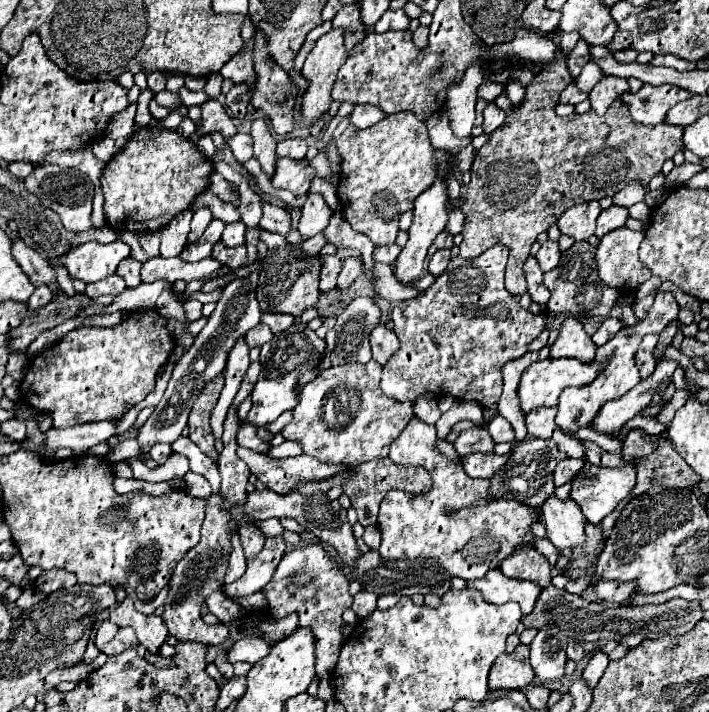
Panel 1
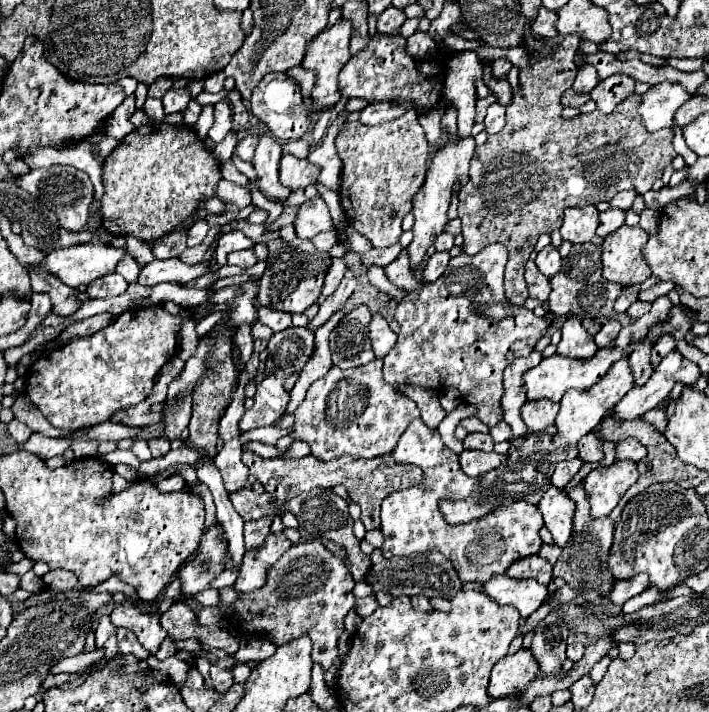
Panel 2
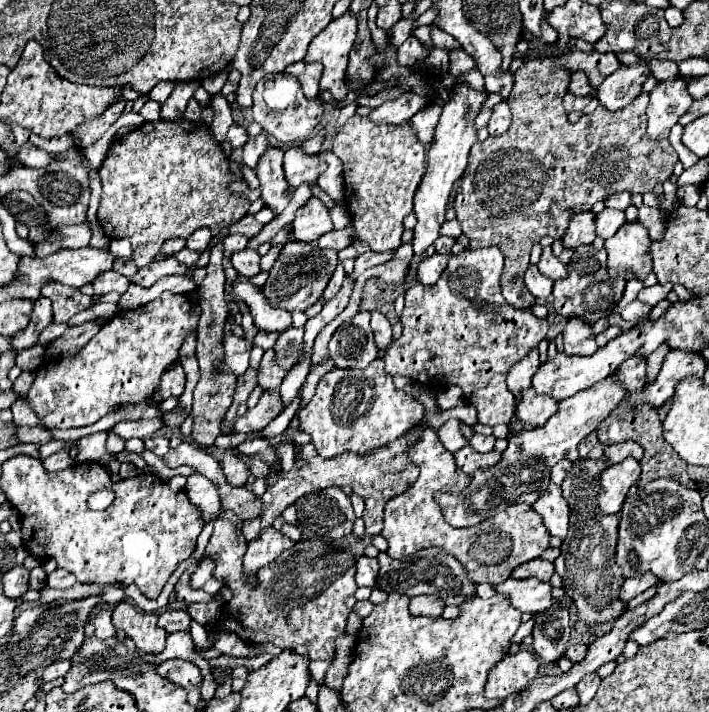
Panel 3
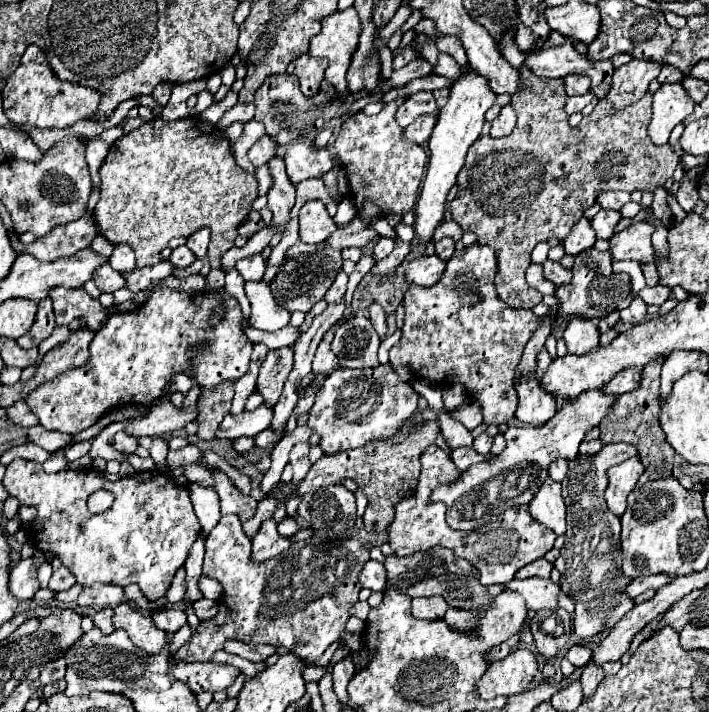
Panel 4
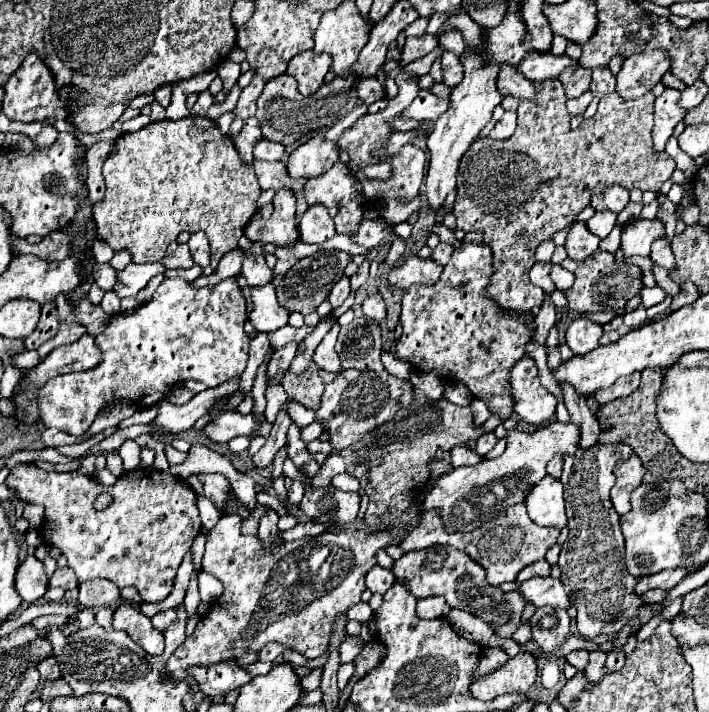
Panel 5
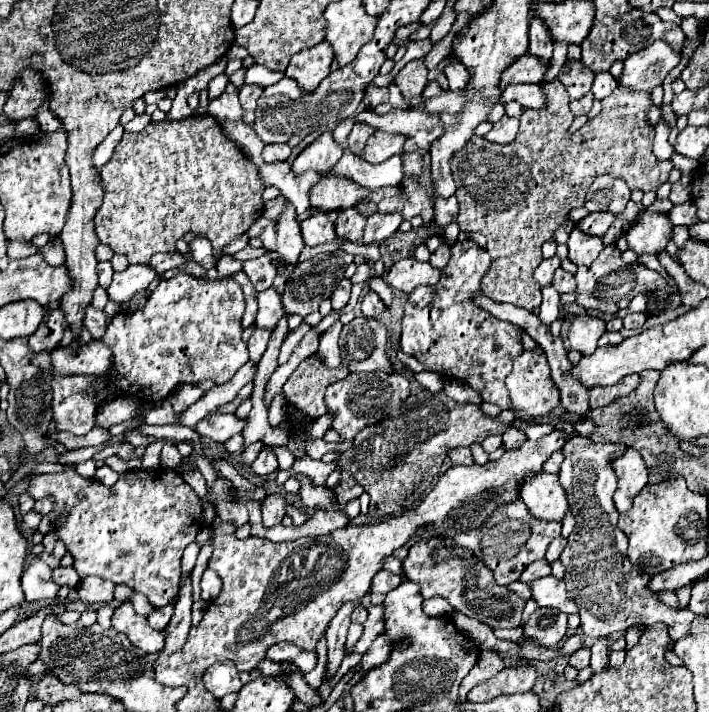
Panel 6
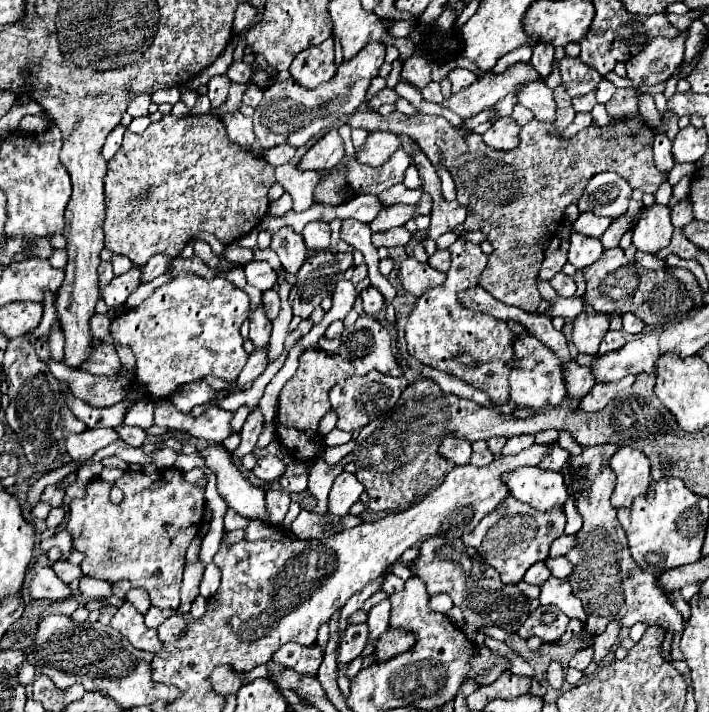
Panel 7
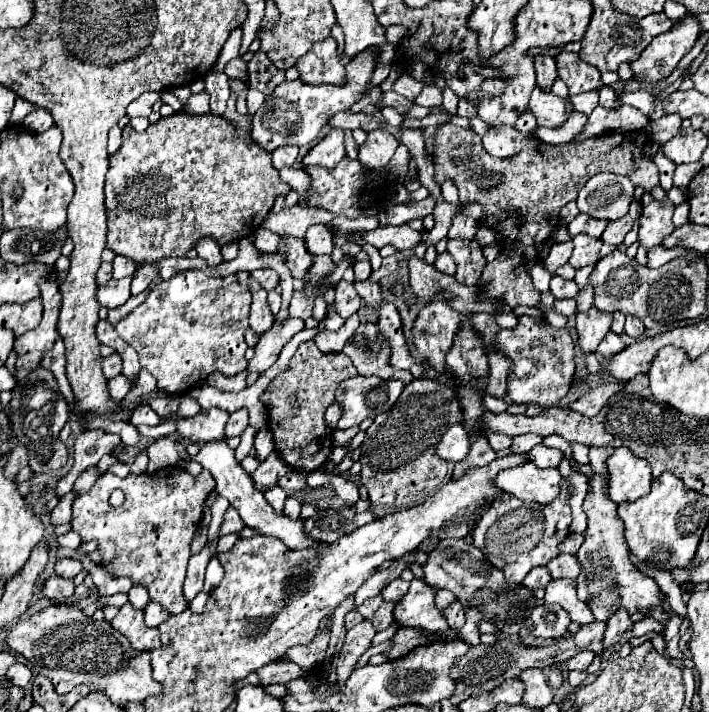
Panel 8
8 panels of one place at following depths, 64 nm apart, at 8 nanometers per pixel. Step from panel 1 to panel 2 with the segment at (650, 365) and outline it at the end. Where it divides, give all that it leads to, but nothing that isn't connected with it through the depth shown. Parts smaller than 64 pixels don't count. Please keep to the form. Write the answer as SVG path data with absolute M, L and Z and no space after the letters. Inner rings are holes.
M644 342L638 344L638 348L630 354L630 368L634 374L634 386L642 386L650 376L652 376L652 366L650 366L650 350L652 344Z

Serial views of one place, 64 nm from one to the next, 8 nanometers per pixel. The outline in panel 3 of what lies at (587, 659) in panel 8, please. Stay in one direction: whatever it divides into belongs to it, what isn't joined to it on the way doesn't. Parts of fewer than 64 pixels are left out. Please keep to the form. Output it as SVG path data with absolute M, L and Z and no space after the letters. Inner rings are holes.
M570 644L570 646L566 648L564 656L566 656L570 662L576 664L576 662L582 662L582 660L584 660L586 652L588 652L588 646L586 646L586 644Z

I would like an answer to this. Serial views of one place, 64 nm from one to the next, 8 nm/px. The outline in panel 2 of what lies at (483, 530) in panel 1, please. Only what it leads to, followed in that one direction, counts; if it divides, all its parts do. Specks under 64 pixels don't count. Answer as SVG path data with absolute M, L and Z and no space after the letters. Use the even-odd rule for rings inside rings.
M414 420L398 440L392 456L396 458L396 462L410 462L420 466L424 472L424 480L418 486L390 494L382 502L380 530L384 534L382 552L386 554L386 558L440 550L442 554L446 554L446 558L454 562L454 568L464 582L484 584L492 576L506 574L510 564L514 564L516 560L540 552L544 544L540 538L540 528L544 526L544 522L542 514L538 514L538 508L530 502L512 502L510 506L502 506L490 516L470 524L452 526L444 522L438 510L438 498L462 500L474 492L478 478L462 474L462 468L458 466L458 456L442 444L438 430L428 428L422 420Z

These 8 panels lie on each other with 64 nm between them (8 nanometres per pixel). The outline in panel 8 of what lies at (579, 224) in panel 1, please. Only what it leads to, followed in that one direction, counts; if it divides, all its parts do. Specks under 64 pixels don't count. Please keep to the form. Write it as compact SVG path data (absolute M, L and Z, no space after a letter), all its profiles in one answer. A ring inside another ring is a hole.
M578 234L578 236L572 238L572 242L574 242L574 252L572 252L570 264L576 270L582 268L582 266L590 266L598 260L598 254L600 254L600 248L602 248L602 242L598 238Z

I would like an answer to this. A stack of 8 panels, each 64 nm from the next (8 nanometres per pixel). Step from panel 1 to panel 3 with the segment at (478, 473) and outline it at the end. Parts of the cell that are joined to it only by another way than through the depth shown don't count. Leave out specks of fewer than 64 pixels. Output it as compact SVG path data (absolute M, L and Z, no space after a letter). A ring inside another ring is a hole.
M464 446L460 448L458 452L454 452L454 460L456 460L456 466L466 472L466 474L472 474L476 468L486 468L490 464L496 464L500 460L500 452L492 450L492 452L486 452L486 454L480 454L476 452L472 446Z

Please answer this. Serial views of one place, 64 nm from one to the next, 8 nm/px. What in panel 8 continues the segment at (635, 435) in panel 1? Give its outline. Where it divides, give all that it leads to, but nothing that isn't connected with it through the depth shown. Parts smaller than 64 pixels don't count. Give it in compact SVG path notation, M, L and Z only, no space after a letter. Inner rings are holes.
M590 448L590 492L584 500L584 512L588 514L588 530L586 540L576 552L576 558L582 562L582 572L578 576L578 596L584 598L584 602L590 606L598 622L608 622L610 614L614 610L626 608L630 614L634 614L634 622L652 616L662 624L668 624L668 614L662 608L660 600L660 588L656 582L648 576L644 576L628 558L628 546L624 540L622 520L616 514L616 504L604 496L604 482L606 482L606 458L612 454L612 448ZM638 608L650 610L648 614L640 614Z

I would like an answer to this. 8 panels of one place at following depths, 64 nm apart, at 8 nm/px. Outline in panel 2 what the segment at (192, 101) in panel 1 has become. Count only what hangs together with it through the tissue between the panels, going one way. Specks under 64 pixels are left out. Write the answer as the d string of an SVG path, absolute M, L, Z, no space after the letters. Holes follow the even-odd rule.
M222 89L219 93L211 94L208 92L201 92L194 100L198 102L200 105L205 106L208 104L216 104L220 100L223 100L228 94L228 91L226 89Z

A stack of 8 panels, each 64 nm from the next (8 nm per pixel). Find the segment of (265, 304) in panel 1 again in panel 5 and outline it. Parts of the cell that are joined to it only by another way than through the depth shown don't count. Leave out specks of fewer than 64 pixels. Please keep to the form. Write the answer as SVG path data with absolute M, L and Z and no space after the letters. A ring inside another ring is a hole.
M320 250L308 258L302 258L294 268L290 268L282 280L282 284L276 288L280 304L288 312L300 312L310 314L314 312L330 294L332 286L344 276L344 268L352 262L352 256L340 250Z

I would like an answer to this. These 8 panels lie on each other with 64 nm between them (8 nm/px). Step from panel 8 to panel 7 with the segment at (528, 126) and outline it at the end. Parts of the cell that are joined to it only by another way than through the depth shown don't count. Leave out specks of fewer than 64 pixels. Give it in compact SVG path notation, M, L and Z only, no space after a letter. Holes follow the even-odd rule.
M518 104L518 106L514 108L514 112L512 112L512 118L518 122L518 126L524 126L524 124L528 124L528 122L534 118L534 114L532 114L526 106Z

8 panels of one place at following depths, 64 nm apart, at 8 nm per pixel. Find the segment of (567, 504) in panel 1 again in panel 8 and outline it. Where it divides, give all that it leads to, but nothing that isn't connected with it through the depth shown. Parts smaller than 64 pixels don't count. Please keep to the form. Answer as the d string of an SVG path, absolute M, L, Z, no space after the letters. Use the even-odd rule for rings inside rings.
M524 462L522 466L514 466L508 470L502 470L494 484L524 500L524 502L552 502L560 494L560 472L558 468L538 468L534 462Z

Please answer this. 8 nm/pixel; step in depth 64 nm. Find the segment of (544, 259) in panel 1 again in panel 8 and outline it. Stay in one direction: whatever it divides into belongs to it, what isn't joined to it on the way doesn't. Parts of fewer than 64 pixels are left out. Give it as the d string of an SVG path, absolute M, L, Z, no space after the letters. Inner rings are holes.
M554 276L550 282L550 292L554 298L564 300L564 298L576 298L578 294L578 286L574 280L564 280L560 276Z

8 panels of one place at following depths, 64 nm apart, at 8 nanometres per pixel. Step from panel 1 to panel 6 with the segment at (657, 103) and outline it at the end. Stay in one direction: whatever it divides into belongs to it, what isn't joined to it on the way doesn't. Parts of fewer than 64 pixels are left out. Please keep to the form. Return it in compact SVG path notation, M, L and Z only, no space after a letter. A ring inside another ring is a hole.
M660 122L656 126L656 138L654 138L654 156L658 158L658 162L670 160L674 154L674 148L668 142L668 134L670 134L670 128L664 122Z

